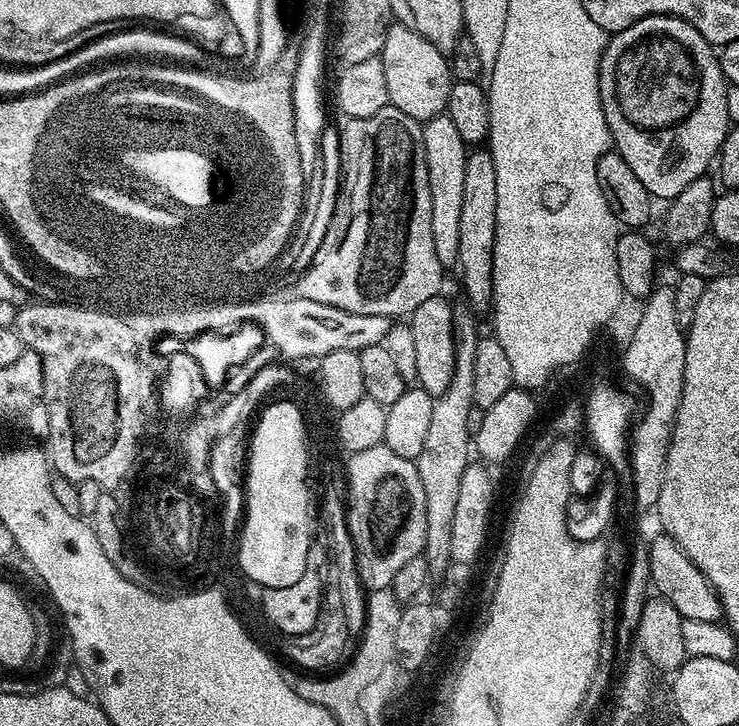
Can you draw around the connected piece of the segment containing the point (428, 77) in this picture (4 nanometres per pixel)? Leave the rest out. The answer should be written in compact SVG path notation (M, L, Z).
M393 23L388 29L386 42L378 58L382 62L382 70L386 70L386 90L391 107L402 110L402 114L421 122L439 116L447 109L450 90L454 83L450 60L445 53L440 52L430 42L426 42L426 38L414 34L414 30L410 30L402 23Z

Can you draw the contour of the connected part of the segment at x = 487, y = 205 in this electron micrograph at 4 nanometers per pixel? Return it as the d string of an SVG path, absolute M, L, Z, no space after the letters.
M476 146L466 158L466 174L462 185L462 215L458 237L458 269L464 286L463 299L477 314L487 313L492 303L492 259L496 237L498 182L494 175L494 158L487 147Z

